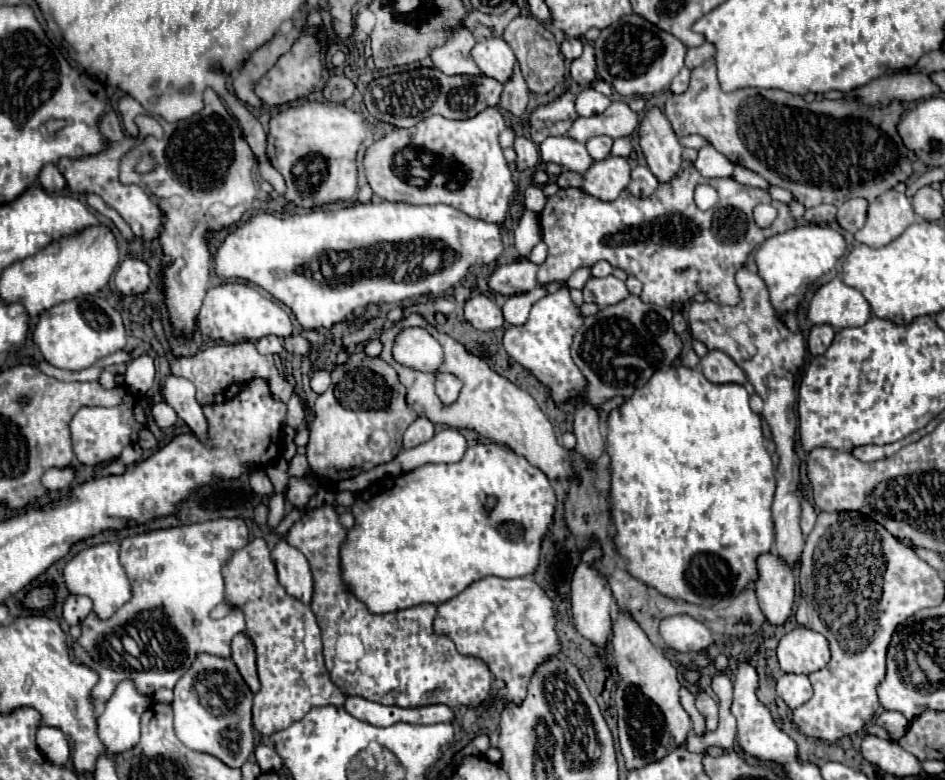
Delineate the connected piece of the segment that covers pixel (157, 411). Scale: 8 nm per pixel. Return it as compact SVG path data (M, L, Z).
M158 402L158 404L152 406L152 418L154 418L154 422L156 422L160 428L170 428L170 426L174 426L176 420L178 420L174 408L168 406L166 402Z

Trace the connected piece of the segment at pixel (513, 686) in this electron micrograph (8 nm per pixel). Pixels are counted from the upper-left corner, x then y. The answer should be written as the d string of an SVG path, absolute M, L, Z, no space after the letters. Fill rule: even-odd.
M482 578L446 604L438 606L434 630L448 634L464 656L480 658L496 678L504 680L502 704L522 704L536 668L562 654L556 634L556 610L550 596L534 578Z

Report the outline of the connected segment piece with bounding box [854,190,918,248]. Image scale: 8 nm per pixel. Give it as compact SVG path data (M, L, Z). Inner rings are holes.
M888 190L878 196L878 200L870 202L868 220L854 238L870 248L880 248L896 240L916 220L918 216L914 214L906 194Z

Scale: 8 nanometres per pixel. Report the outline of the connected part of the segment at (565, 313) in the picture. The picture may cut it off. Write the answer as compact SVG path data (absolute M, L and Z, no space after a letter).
M566 286L558 288L554 294L540 298L532 310L530 318L524 326L516 326L504 332L504 348L518 364L528 368L538 380L542 380L550 392L554 402L566 402L568 398L578 398L586 384L584 376L576 368L570 356L570 344L574 332L582 326L582 316L570 300L570 292Z

